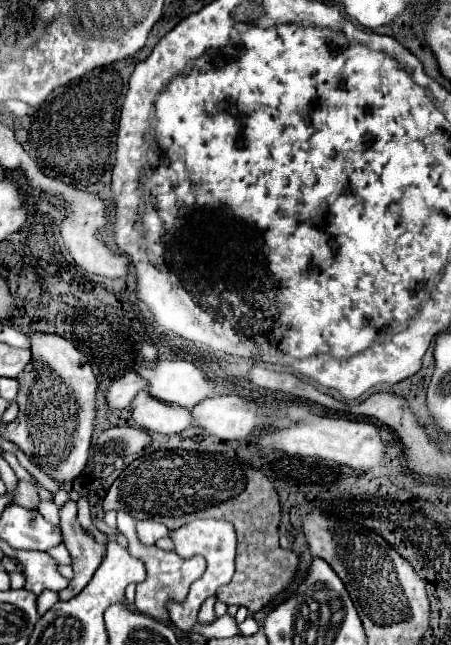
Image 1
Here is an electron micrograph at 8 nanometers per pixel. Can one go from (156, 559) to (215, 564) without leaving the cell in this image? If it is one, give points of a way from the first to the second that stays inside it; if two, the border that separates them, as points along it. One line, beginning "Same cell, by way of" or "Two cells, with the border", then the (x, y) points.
Two cells, with the border (173, 550), (181, 556), (201, 555), (206, 560), (206, 570), (197, 581), (194, 581), (186, 600), (176, 603)

